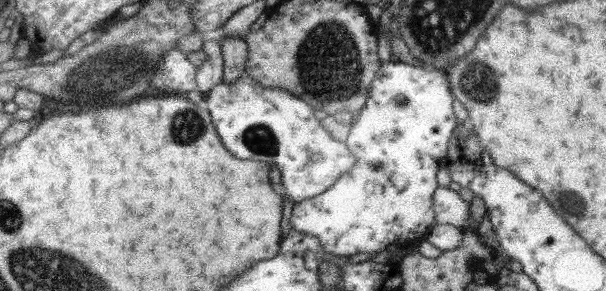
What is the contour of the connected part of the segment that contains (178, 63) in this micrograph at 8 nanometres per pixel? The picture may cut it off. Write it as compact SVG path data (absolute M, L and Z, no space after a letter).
M174 46L159 61L150 84L163 93L188 93L196 90L197 69L186 59L186 54Z

